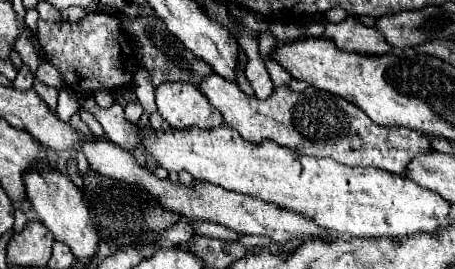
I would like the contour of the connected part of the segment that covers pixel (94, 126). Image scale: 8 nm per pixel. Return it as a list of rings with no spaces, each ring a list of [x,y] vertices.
[[[79,109],[79,115],[81,115],[81,121],[89,127],[89,131],[93,133],[95,136],[103,136],[106,137],[105,132],[100,125],[100,123],[89,113],[89,111],[85,111],[85,109]]]

